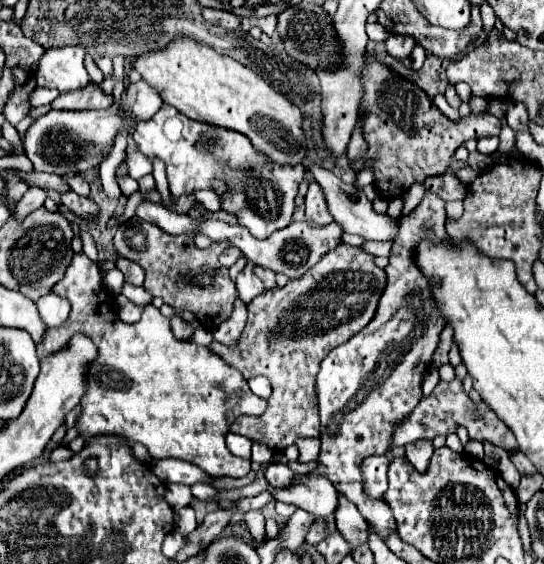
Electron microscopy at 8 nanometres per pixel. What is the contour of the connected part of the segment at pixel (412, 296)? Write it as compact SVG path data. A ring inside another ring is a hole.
M431 192L425 194L423 202L407 220L401 218L401 230L391 248L389 266L385 268L387 288L373 322L351 340L331 350L321 362L317 376L321 412L321 454L317 470L333 482L337 492L357 506L381 538L385 538L389 530L395 530L393 514L383 500L373 500L365 494L361 462L373 454L389 452L395 426L421 402L423 376L431 366L431 356L445 326L445 316L433 302L429 278L425 278L415 264L415 250L425 230L435 232L437 244L449 238L445 232L445 202Z

